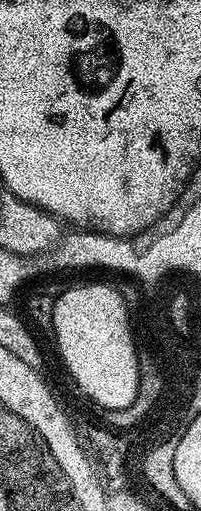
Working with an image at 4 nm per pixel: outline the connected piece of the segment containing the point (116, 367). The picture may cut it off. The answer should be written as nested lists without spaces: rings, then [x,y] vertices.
[[[81,284],[78,288],[69,288],[60,297],[53,301],[53,327],[52,335],[57,335],[57,352],[61,355],[61,360],[65,363],[65,368],[69,371],[69,376],[81,387],[81,392],[89,400],[95,401],[98,408],[110,408],[112,411],[121,411],[135,402],[137,387],[140,384],[140,370],[137,365],[137,346],[134,343],[133,329],[131,327],[131,313],[125,309],[125,300],[113,288],[108,288],[105,284]]]

